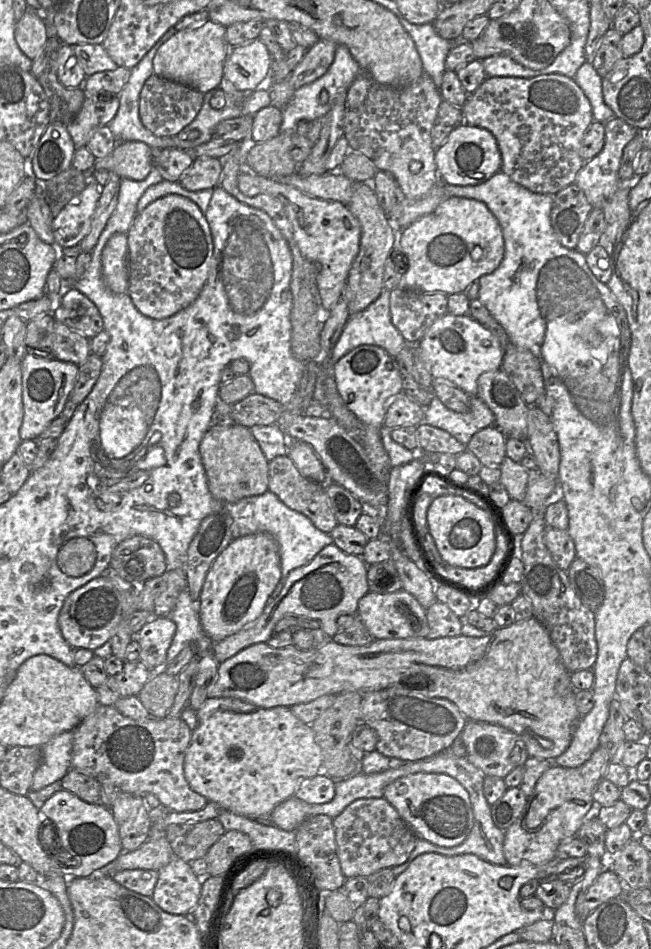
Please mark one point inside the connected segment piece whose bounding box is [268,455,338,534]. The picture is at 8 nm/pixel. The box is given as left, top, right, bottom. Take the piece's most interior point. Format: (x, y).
(303, 495)

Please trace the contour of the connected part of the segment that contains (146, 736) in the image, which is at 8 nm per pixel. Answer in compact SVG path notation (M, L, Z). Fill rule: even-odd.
M99 704L73 730L71 768L94 778L105 775L118 791L142 797L153 794L160 800L161 807L166 811L197 811L204 808L208 800L191 789L184 775L185 754L191 742L192 733L193 731L180 717L135 720L122 715L115 706Z

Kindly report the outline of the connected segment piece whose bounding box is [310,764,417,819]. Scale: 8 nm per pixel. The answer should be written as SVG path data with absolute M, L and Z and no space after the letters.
M406 764L396 769L371 774L358 771L346 779L335 780L334 798L324 804L310 804L310 815L328 815L334 819L356 800L384 797L387 785L401 777L416 774L416 772L417 770L408 769L408 764Z

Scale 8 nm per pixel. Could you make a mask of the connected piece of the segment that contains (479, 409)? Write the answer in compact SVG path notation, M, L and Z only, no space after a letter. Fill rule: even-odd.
M434 395L427 408L422 424L440 428L464 445L478 431L495 425L495 417L490 408L478 397L470 397L470 409L466 413L458 413L448 409Z

